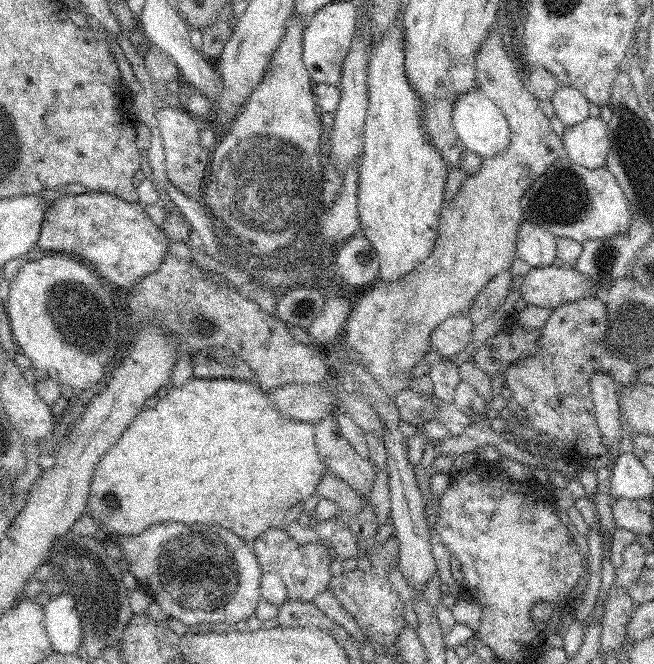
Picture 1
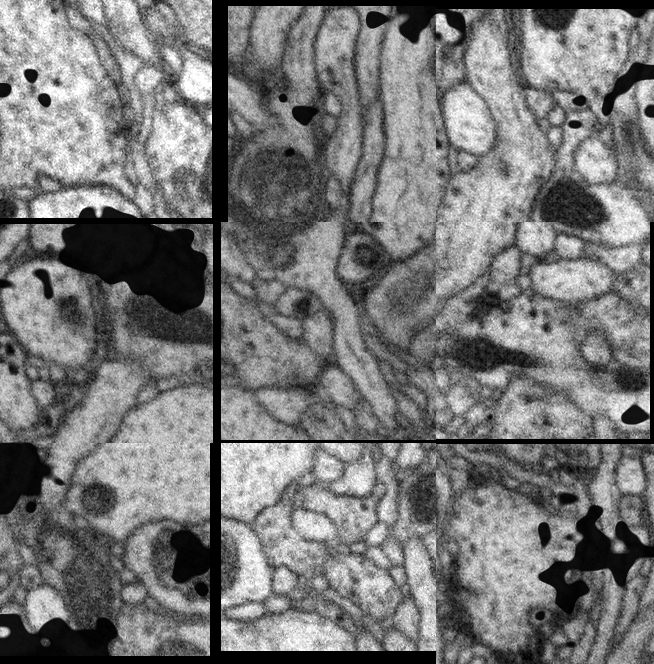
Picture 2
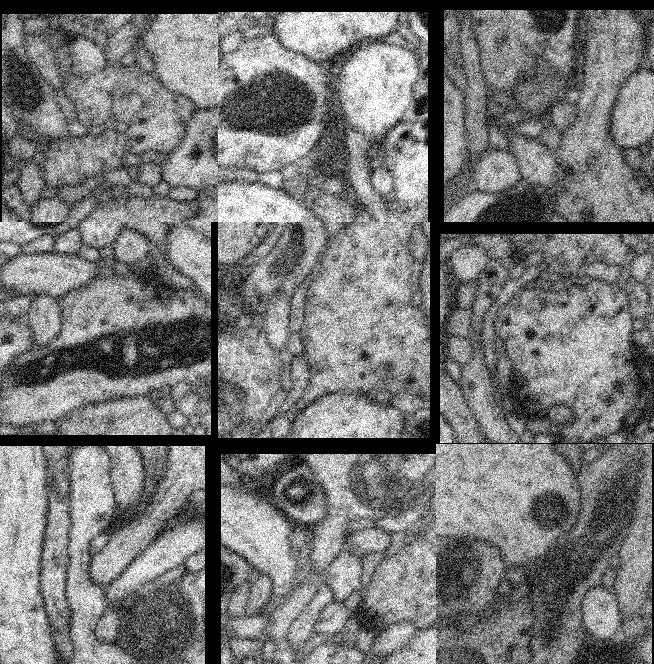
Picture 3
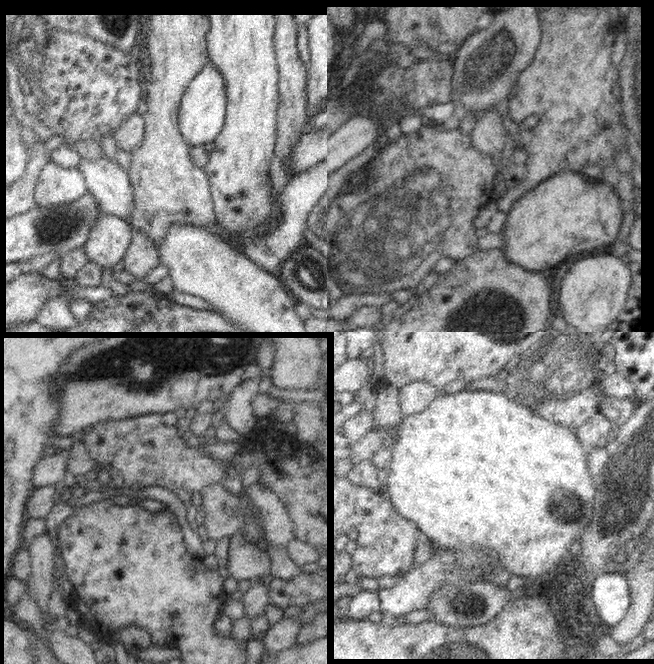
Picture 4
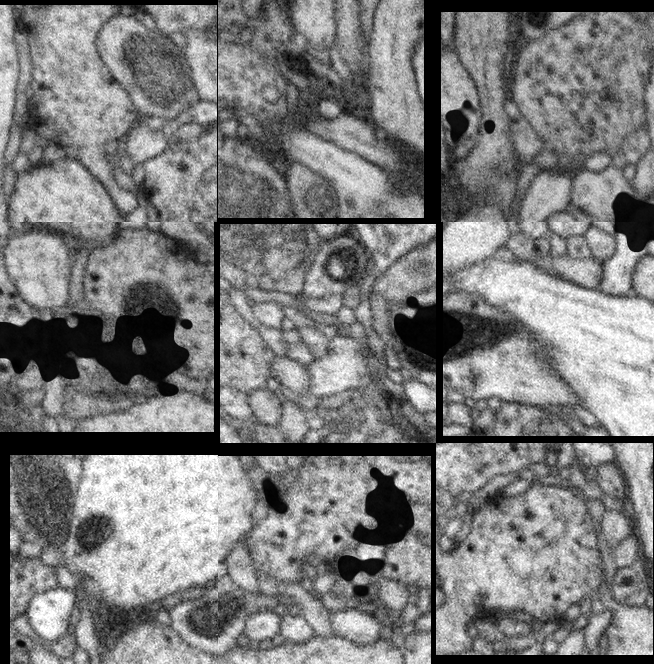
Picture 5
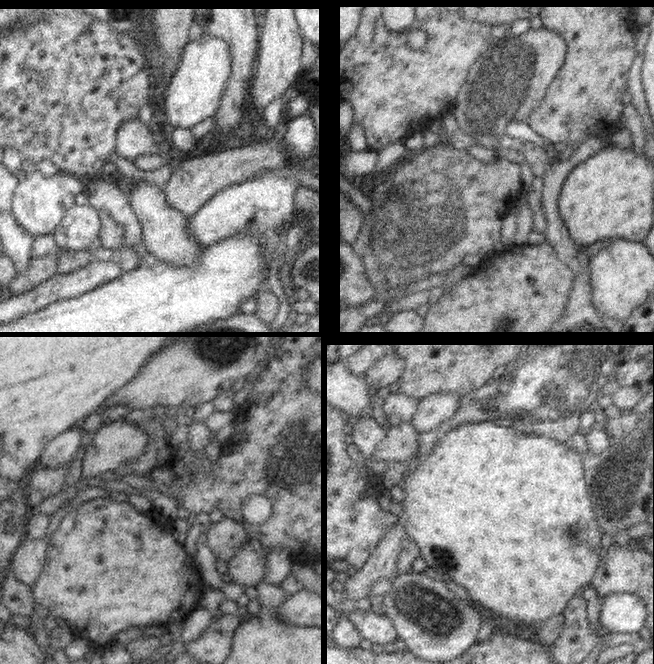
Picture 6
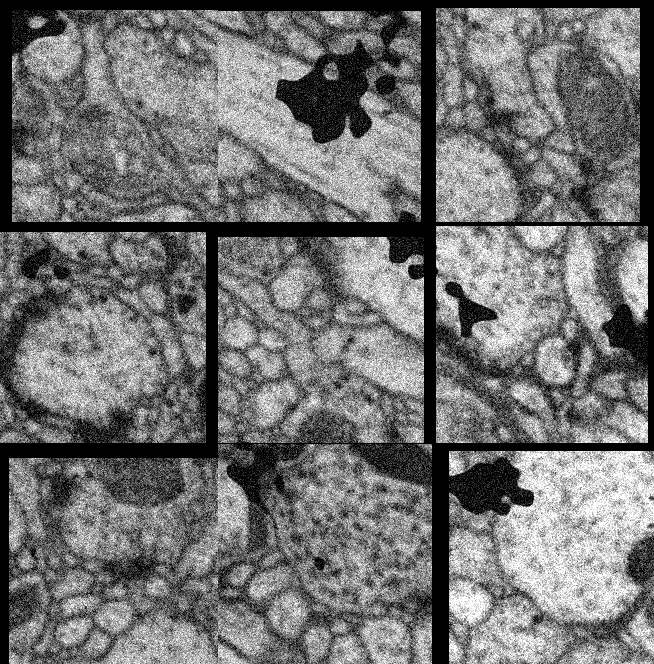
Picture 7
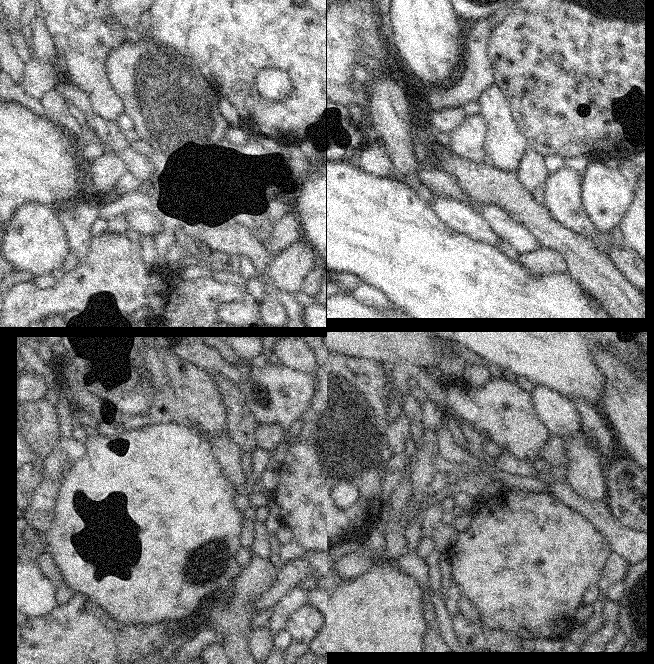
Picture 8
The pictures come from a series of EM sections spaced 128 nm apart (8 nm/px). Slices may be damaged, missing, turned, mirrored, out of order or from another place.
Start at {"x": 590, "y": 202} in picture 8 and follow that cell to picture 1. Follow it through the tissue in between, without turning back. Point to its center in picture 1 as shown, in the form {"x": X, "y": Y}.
{"x": 587, "y": 144}

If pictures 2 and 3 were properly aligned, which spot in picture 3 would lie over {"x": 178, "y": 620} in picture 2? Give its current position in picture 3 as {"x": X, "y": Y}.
{"x": 464, "y": 630}

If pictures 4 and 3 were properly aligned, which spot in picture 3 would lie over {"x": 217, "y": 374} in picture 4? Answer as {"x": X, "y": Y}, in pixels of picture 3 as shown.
{"x": 205, "y": 361}

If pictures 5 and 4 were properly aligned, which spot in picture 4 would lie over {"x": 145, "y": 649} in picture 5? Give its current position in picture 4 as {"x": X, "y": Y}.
{"x": 524, "y": 631}

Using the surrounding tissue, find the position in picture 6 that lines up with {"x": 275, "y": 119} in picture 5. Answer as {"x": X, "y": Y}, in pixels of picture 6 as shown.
{"x": 377, "y": 129}

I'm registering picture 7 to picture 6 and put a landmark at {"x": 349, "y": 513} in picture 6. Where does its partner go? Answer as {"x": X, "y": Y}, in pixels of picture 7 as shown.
{"x": 92, "y": 516}

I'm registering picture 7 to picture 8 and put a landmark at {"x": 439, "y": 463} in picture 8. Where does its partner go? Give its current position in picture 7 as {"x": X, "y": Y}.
{"x": 0, "y": 264}

